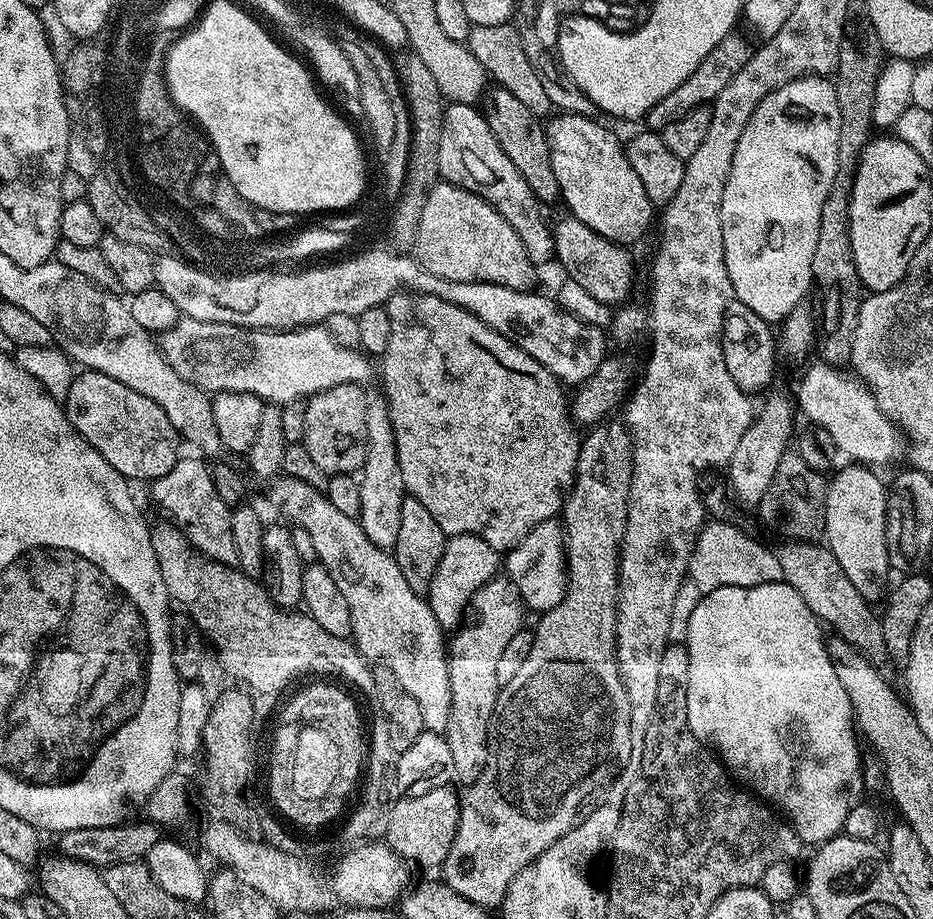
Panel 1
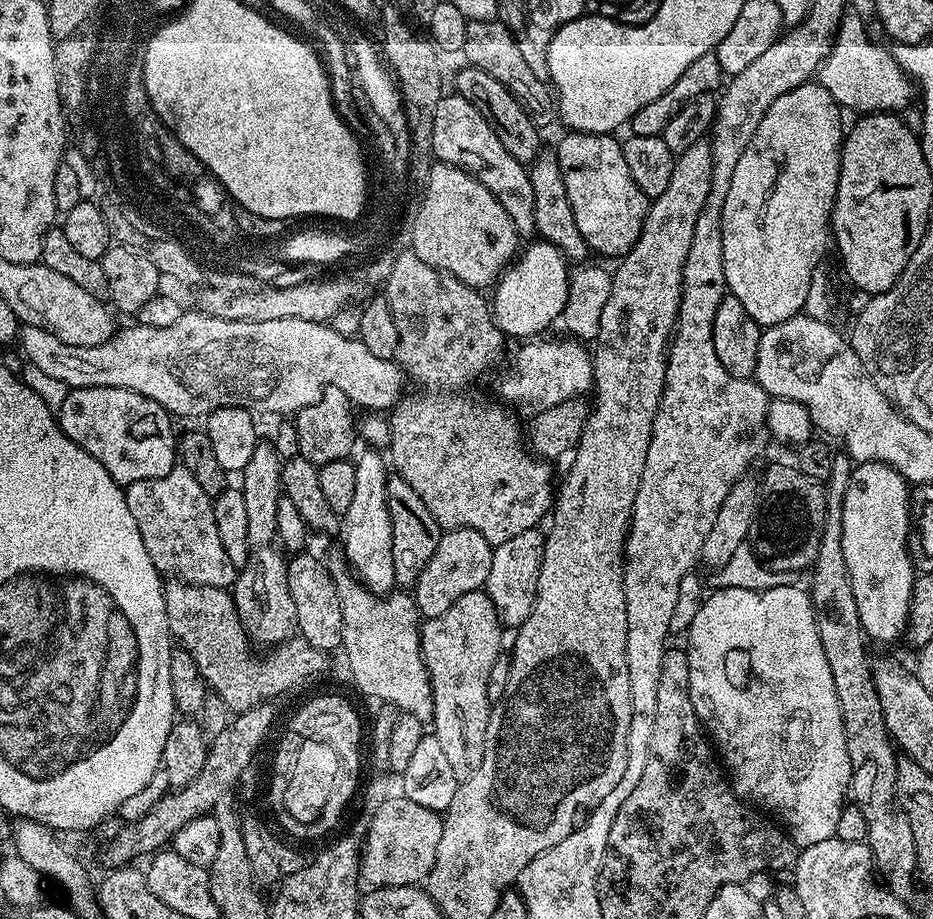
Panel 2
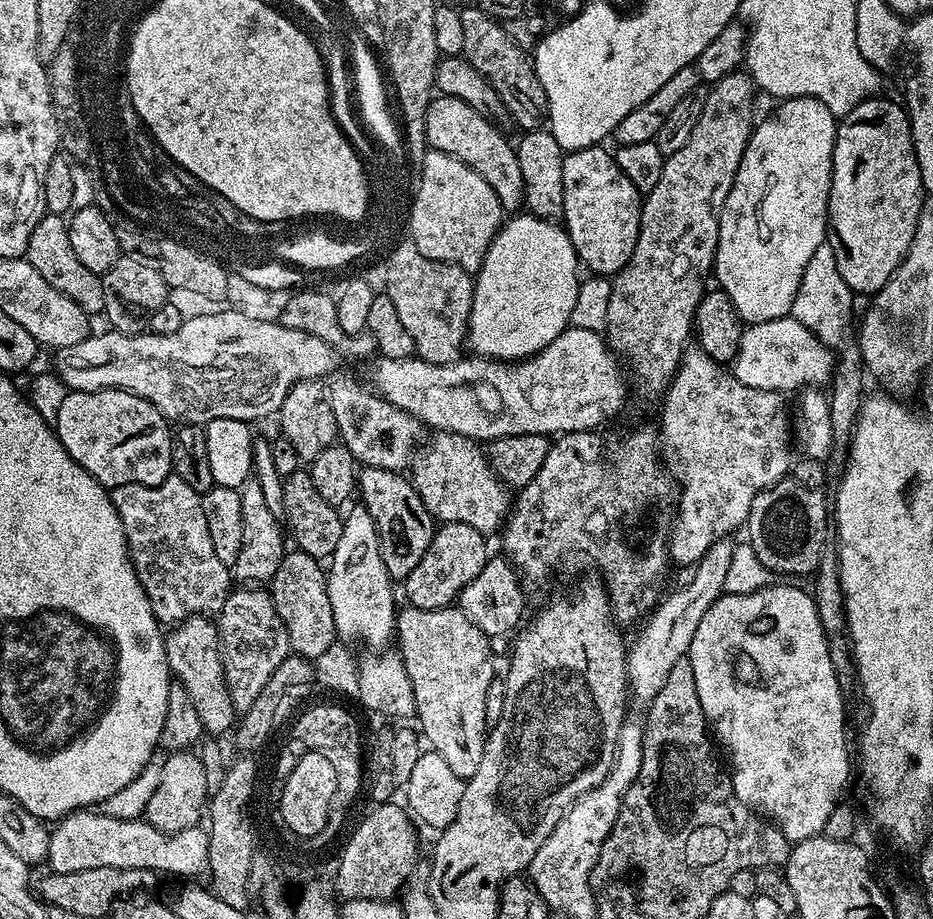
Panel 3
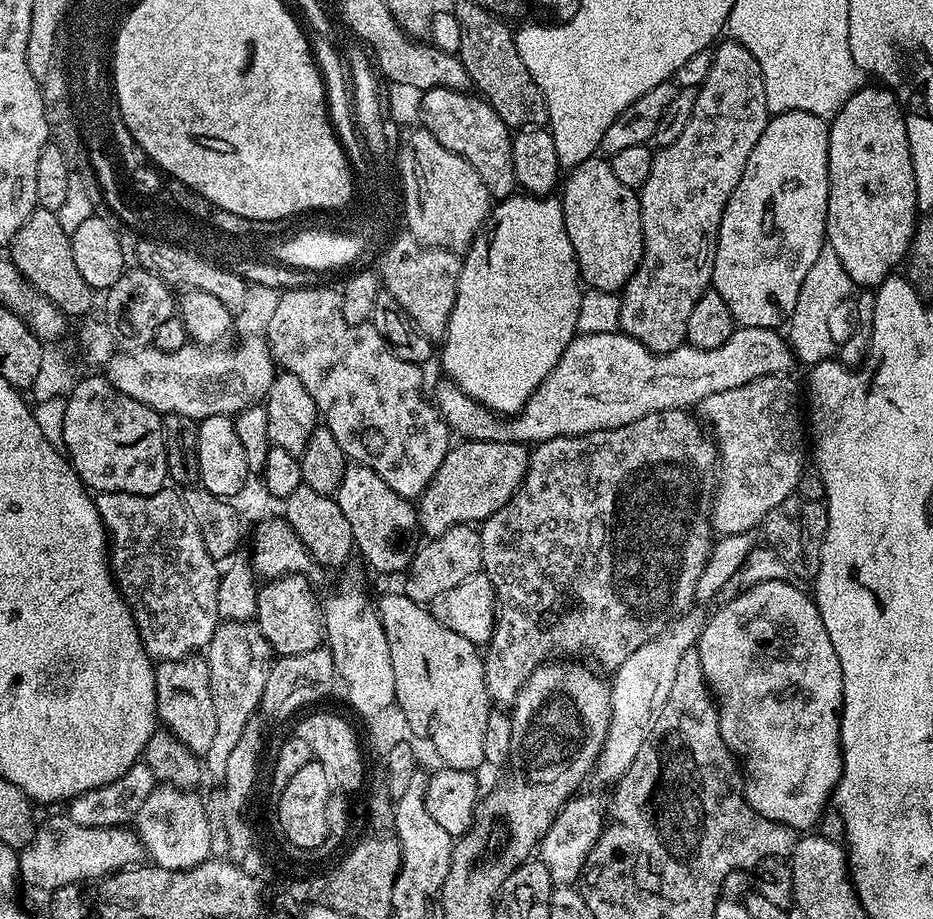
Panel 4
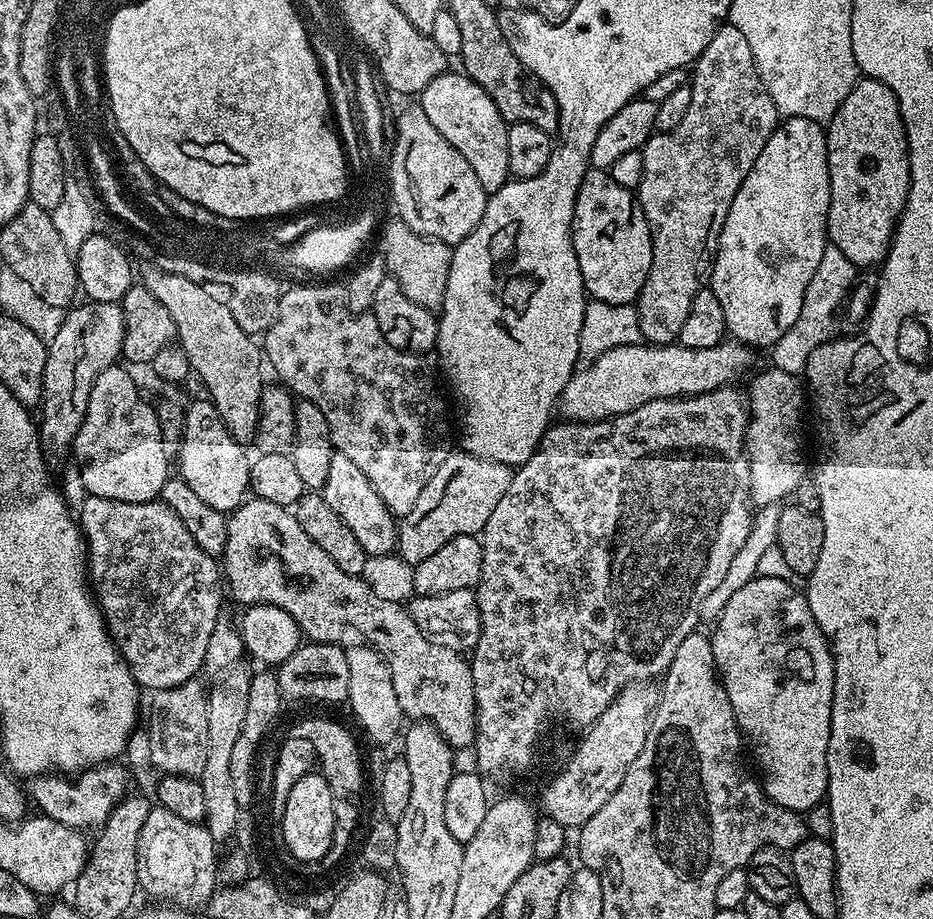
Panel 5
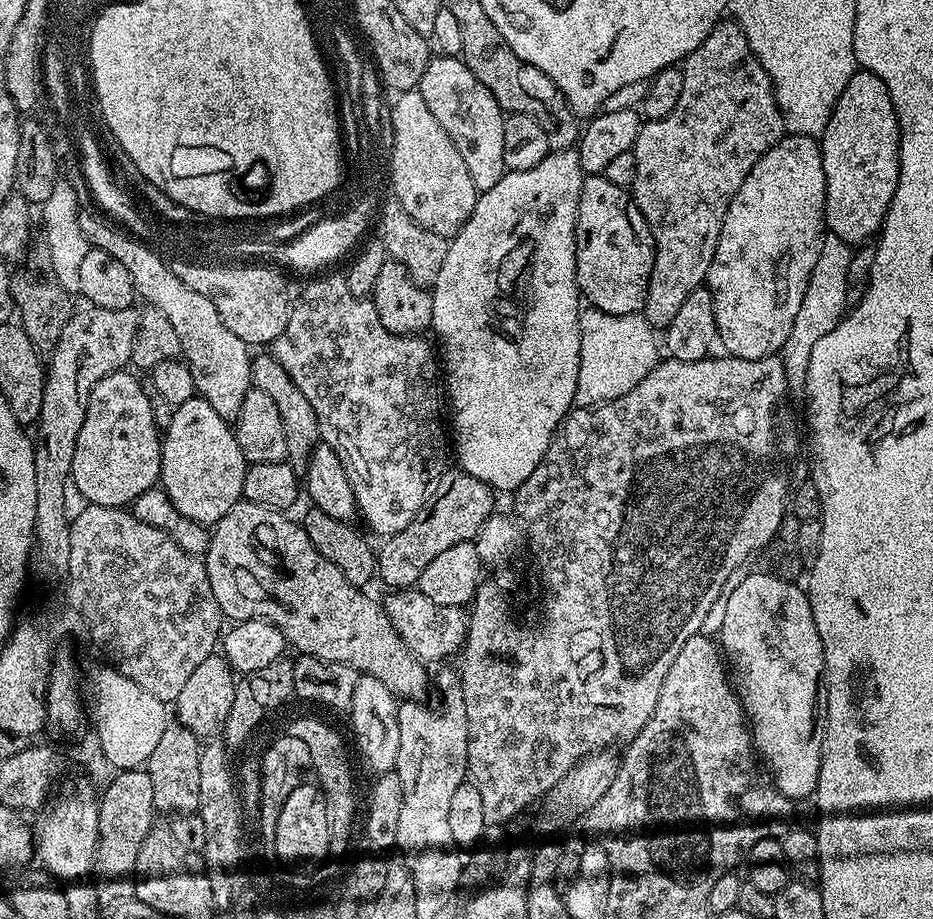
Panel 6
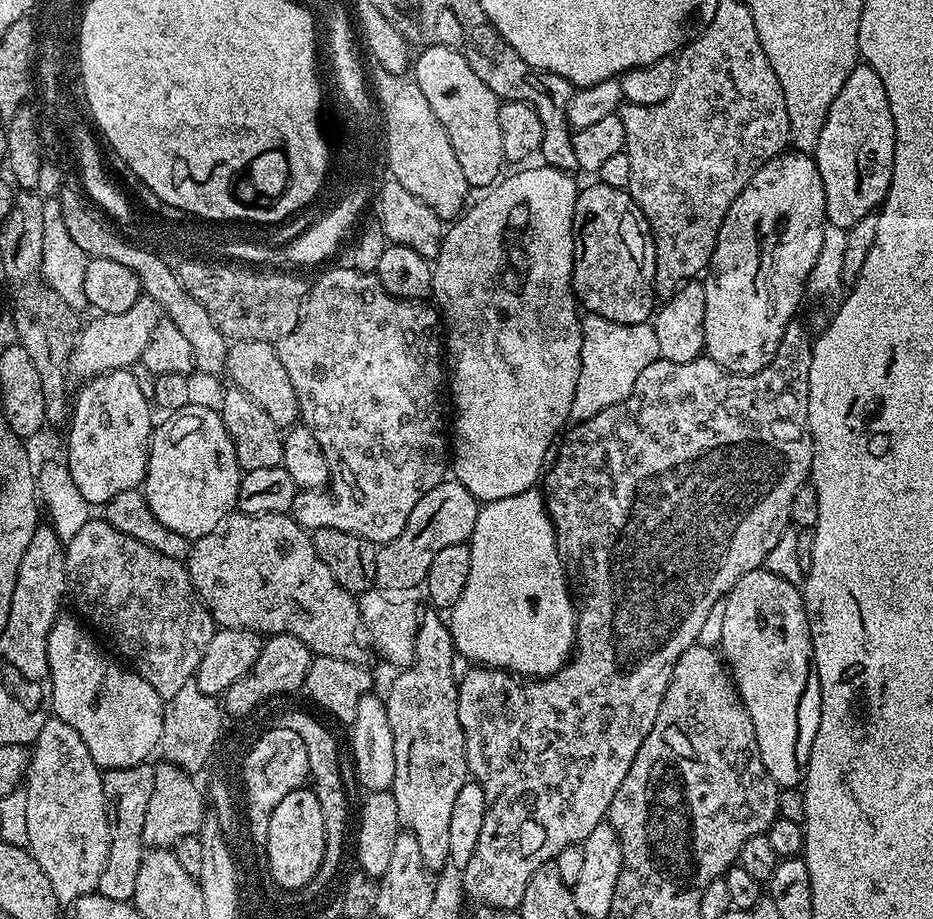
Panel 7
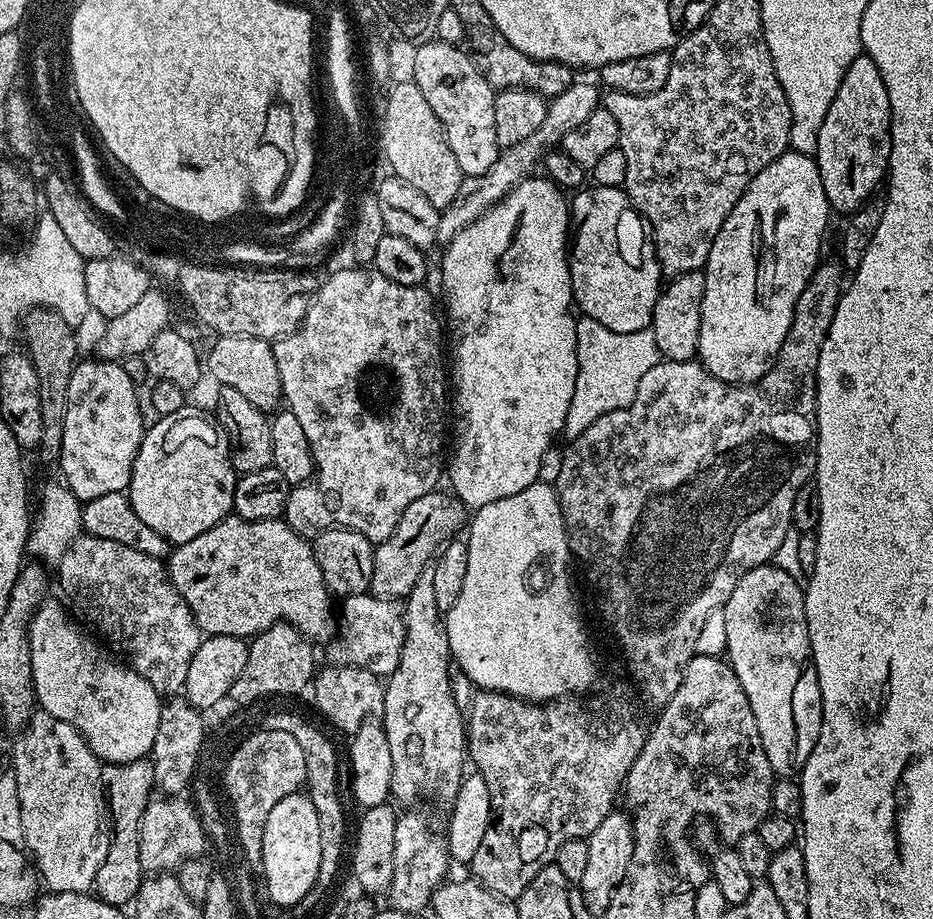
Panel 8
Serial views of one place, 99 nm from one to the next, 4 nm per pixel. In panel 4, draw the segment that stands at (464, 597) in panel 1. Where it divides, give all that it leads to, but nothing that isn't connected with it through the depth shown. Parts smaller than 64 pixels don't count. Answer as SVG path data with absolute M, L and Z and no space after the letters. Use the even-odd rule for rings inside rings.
M455 524L446 530L446 534L433 536L416 549L416 557L403 577L402 591L414 602L428 606L454 590L454 586L459 586L464 579L470 578L470 574L481 571L481 568L482 542L479 531L470 524Z

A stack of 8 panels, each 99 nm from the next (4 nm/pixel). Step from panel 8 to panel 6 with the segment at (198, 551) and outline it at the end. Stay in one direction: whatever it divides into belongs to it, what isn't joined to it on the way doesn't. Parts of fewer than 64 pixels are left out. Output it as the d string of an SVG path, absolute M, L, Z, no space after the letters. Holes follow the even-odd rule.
M241 498L237 504L230 506L230 510L220 521L211 529L208 538L208 549L204 551L203 561L206 566L206 578L210 578L210 590L214 590L214 598L220 607L221 617L227 618L229 621L239 622L241 620L268 620L274 626L278 626L278 630L282 630L285 641L289 645L292 644L304 656L315 656L317 660L323 662L342 662L346 666L353 668L358 674L365 676L373 676L378 678L378 682L383 682L386 690L390 690L401 701L404 702L420 702L425 699L424 695L428 692L428 684L430 688L430 672L418 657L411 652L406 646L406 642L402 642L402 638L394 630L394 626L390 622L390 618L384 613L384 605L378 599L371 600L369 594L363 588L355 588L345 576L342 570L338 570L338 566L334 566L334 562L330 562L326 558L322 558L322 554L318 554L318 550L310 542L310 538L306 534L306 530L299 523L296 524L292 520L287 520L283 511L275 508L267 508L266 506L258 506L254 502Z

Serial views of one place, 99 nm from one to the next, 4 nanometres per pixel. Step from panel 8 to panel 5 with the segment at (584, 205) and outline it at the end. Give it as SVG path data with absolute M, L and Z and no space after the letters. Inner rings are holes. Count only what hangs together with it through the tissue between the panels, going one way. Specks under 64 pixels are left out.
M589 167L574 202L572 245L578 254L584 291L593 300L632 304L640 297L652 265L652 232L642 214L632 216L634 196L614 182L611 171Z

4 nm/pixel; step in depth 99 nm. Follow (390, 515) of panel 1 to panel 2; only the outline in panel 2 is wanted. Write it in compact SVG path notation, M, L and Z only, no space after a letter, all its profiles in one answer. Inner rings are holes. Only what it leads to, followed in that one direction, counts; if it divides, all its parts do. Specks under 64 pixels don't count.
M364 450L360 460L355 461L354 499L350 510L342 517L342 555L357 580L377 594L387 594L397 587L394 578L394 534L390 530L390 510L386 502L386 486L390 475L389 465L379 451Z

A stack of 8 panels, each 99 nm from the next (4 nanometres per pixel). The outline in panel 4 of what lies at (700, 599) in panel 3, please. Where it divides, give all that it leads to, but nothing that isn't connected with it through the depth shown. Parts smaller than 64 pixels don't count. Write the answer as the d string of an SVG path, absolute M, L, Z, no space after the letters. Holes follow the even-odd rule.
M696 610L685 612L683 616L679 617L671 625L670 630L665 630L660 635L655 636L650 642L638 646L638 650L634 650L634 654L630 654L630 658L626 658L626 662L622 662L622 666L618 666L614 670L613 676L616 677L611 677L610 680L612 690L610 730L606 734L604 749L600 751L600 757L597 758L594 769L594 780L597 780L598 783L606 784L610 780L612 780L611 782L616 782L619 781L621 776L626 774L626 770L634 762L638 750L642 750L642 742L646 742L657 714L662 710L662 706L666 706L666 698L670 698L670 690L674 687L674 678L676 677L682 654L693 651L697 647L700 631L703 630L705 623L705 617L703 615L700 617Z

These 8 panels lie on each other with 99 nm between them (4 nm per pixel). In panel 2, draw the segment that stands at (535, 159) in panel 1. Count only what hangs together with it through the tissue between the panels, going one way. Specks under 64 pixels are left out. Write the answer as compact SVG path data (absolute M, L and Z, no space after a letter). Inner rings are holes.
M471 66L463 67L456 72L455 95L466 98L466 102L470 102L470 106L474 106L474 110L478 110L482 118L486 118L486 123L490 125L490 130L494 130L498 142L506 146L506 154L514 154L514 158L518 158L518 162L522 165L531 165L536 153L542 148L541 129L536 127L527 110L517 102L516 96L510 94L510 90L502 86L502 82L498 82L498 78L486 74L486 70L478 70Z

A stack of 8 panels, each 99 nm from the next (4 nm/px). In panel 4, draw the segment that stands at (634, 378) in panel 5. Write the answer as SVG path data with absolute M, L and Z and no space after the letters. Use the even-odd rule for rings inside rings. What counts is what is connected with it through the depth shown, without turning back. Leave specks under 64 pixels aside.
M737 327L736 331L722 342L722 346L714 346L714 350L702 350L691 346L681 346L672 352L651 352L642 342L622 331L606 334L575 335L566 346L562 358L558 358L558 366L550 370L550 374L538 386L538 390L526 402L521 412L501 418L497 413L489 412L482 404L451 382L443 382L436 388L434 403L444 415L449 429L456 432L457 437L464 440L515 440L517 444L535 446L542 440L559 436L581 436L587 432L597 432L603 428L626 426L630 422L638 422L646 414L665 412L675 408L692 410L710 394L718 394L726 390L743 388L759 381L762 376L778 376L791 373L794 357L787 339L774 328Z

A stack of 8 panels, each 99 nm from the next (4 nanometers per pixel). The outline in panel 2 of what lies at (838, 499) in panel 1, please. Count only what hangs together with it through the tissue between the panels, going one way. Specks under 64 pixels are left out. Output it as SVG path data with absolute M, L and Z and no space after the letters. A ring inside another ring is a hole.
M876 460L860 462L852 469L850 484L846 486L846 498L842 510L842 554L846 558L846 570L850 574L850 586L854 590L854 602L858 602L858 618L869 641L881 640L888 644L900 640L908 624L908 607L912 601L914 569L908 553L910 531L910 485L902 474L888 464Z

